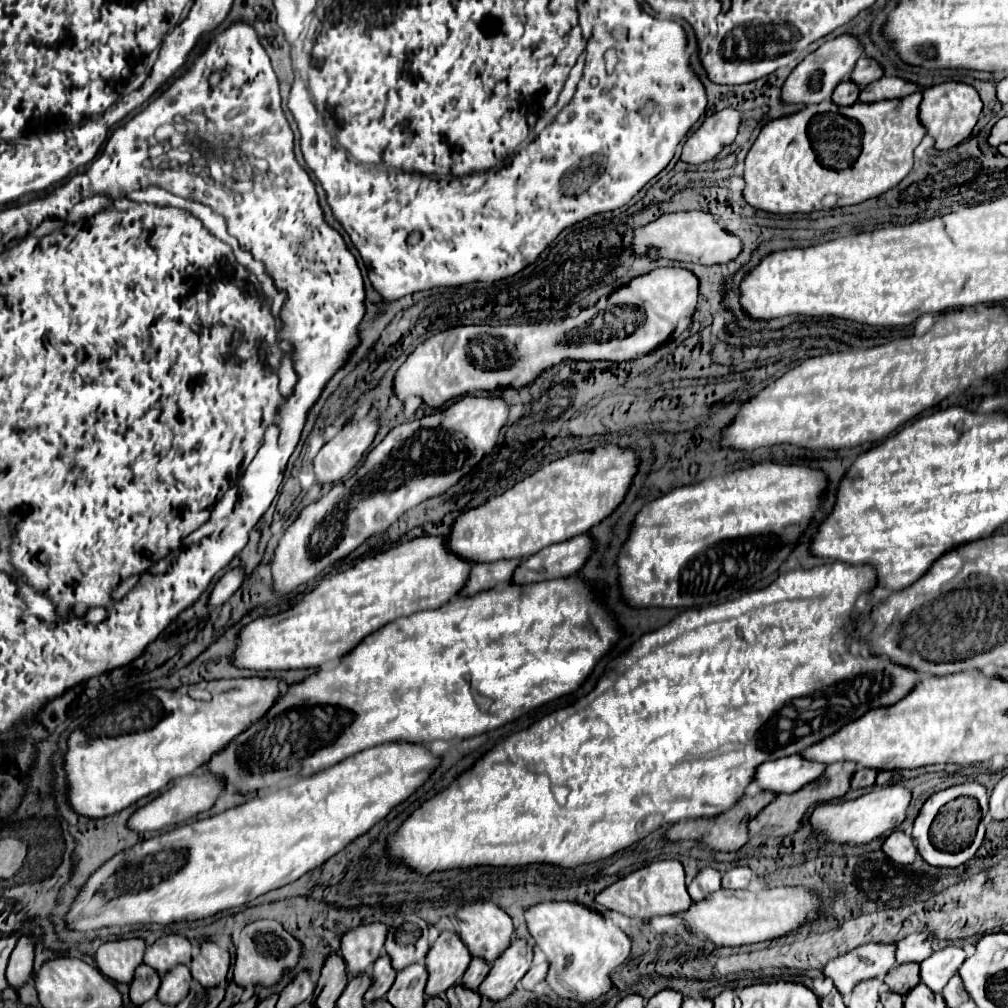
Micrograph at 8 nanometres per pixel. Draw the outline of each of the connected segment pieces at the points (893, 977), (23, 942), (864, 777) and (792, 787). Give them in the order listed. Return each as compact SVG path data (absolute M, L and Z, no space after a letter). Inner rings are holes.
M901 964L901 966L895 966L885 976L885 984L893 992L899 992L901 996L905 996L907 992L911 992L919 982L921 982L919 964Z
M23 936L17 942L15 950L11 952L5 976L9 986L17 990L27 984L27 980L31 978L31 972L33 972L33 942L29 936Z
M863 768L863 770L855 770L851 776L851 788L865 788L865 786L873 786L877 772L873 768Z
M785 756L781 760L773 760L769 764L761 764L757 768L757 780L759 788L771 790L771 792L797 792L797 788L809 784L811 780L817 780L821 772L825 770L819 762L809 762L805 758L797 756Z

